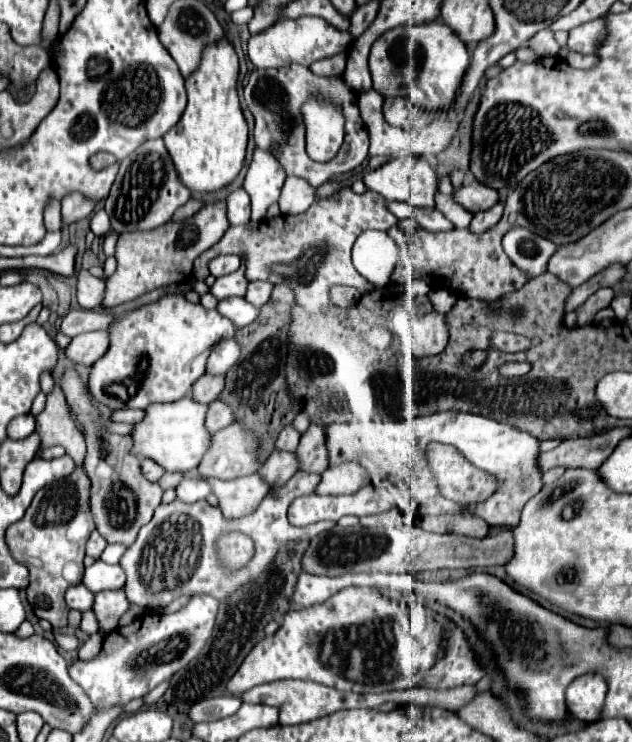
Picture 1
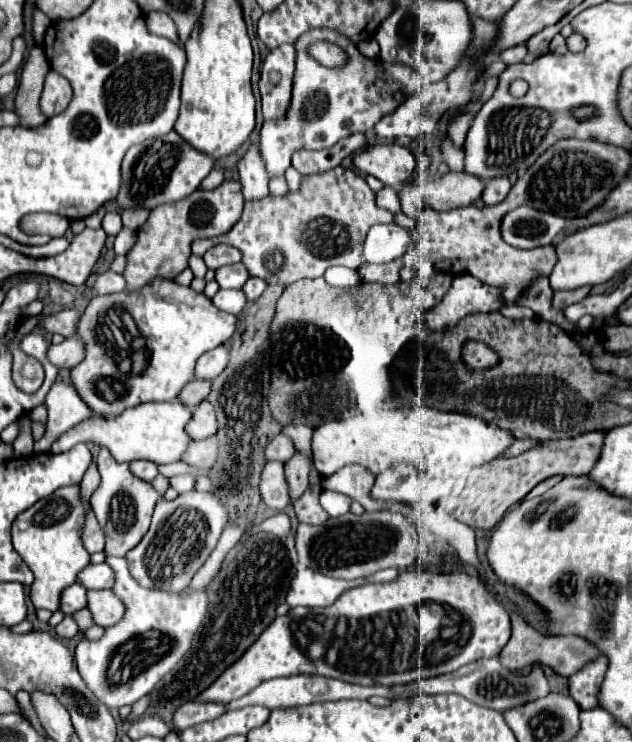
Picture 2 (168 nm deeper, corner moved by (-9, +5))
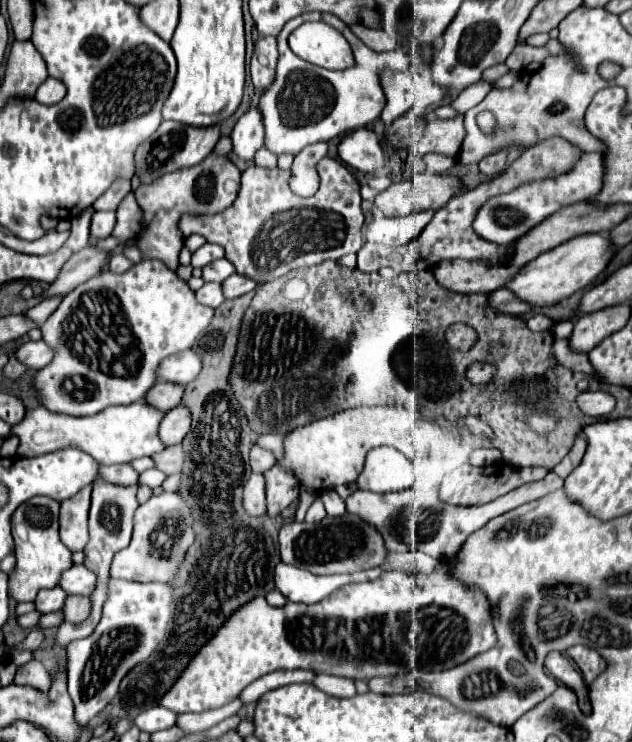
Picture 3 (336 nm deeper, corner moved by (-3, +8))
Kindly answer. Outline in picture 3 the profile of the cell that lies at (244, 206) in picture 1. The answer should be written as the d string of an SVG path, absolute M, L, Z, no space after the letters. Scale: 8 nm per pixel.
M260 108L246 110L232 130L234 152L242 160L252 160L254 152L264 144L264 122L260 116Z

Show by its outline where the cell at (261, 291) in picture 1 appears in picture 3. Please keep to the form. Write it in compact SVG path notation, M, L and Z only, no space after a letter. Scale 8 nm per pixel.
M232 274L232 276L228 276L228 280L222 282L222 288L224 288L224 298L238 298L246 292L252 292L256 288L256 282L248 276Z

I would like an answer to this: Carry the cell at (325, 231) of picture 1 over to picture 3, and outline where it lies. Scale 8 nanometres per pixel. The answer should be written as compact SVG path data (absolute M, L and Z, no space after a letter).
M334 158L320 160L318 174L318 192L310 198L300 198L288 188L288 170L250 164L242 172L242 186L230 208L216 216L182 216L180 232L184 238L202 234L208 242L220 244L236 272L252 276L258 284L276 280L294 268L314 266L324 260L338 260L344 254L358 252L364 224L358 180Z

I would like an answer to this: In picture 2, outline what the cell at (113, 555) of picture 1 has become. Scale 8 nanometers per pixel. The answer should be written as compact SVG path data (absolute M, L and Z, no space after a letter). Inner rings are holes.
M106 557L106 563L116 571L114 593L124 601L126 615L116 625L108 627L98 641L80 641L76 647L76 667L90 687L90 691L110 709L136 703L142 695L150 693L158 681L190 651L190 643L198 627L208 615L208 595L204 591L192 595L176 595L158 589L142 589L130 575L124 557ZM112 659L130 659L130 683L112 683L108 669Z

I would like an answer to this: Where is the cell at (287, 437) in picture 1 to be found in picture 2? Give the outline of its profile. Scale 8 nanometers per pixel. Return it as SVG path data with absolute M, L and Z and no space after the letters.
M282 433L276 435L276 437L268 443L268 447L266 447L266 459L268 459L268 461L286 461L286 459L290 459L294 453L296 453L296 449L294 449L292 439L286 437L286 435L282 435Z

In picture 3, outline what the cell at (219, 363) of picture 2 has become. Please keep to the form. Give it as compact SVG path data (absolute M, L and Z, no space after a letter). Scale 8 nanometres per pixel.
M184 350L160 362L160 368L156 370L156 382L188 384L198 376L200 368L202 368L200 358L192 350Z

